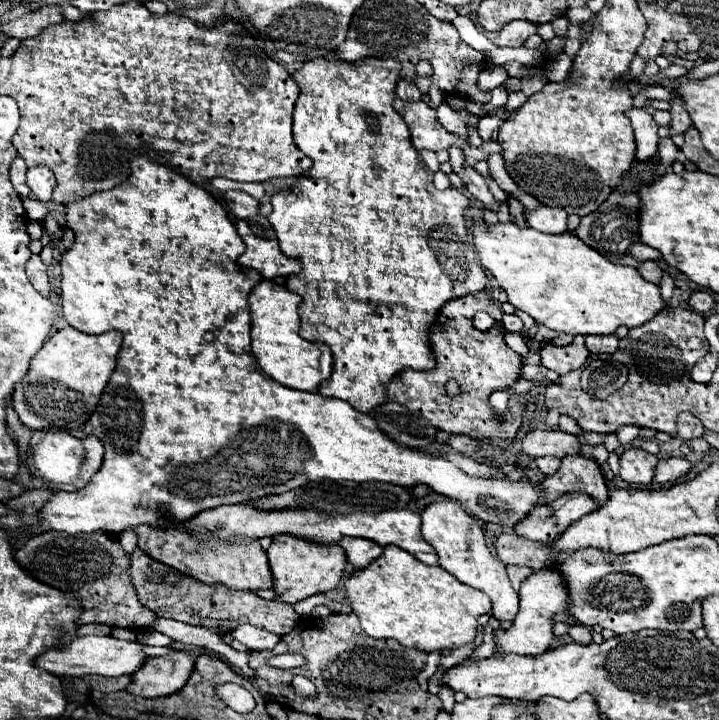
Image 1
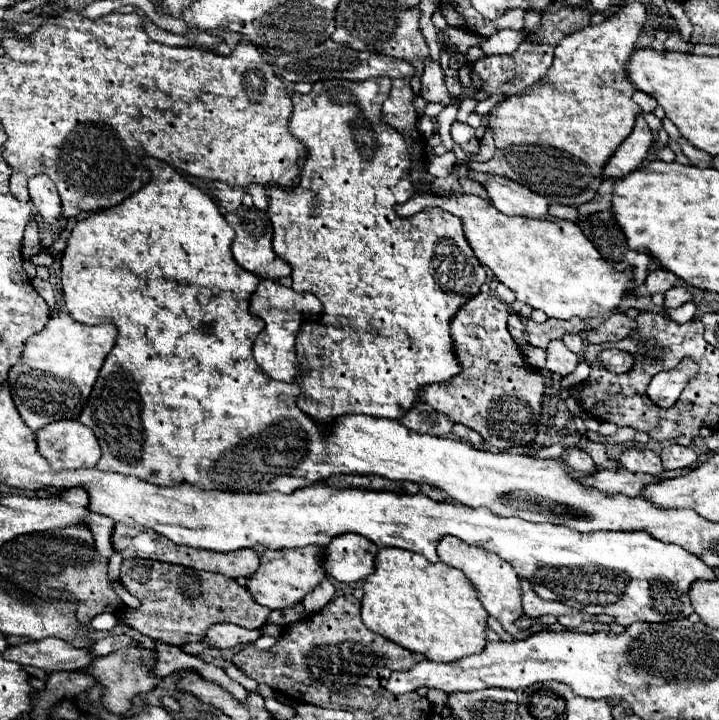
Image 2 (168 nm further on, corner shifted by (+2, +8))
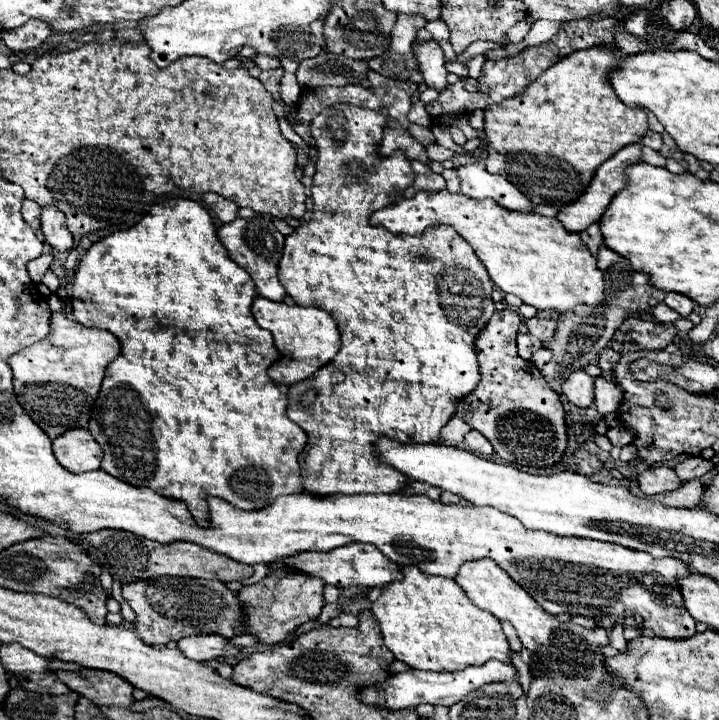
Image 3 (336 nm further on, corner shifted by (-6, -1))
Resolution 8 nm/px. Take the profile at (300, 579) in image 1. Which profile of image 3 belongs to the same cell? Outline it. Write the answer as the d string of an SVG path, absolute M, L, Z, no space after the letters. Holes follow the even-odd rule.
M276 568L262 582L246 586L242 592L238 592L238 598L246 610L250 634L256 634L260 644L280 644L294 632L294 628L320 616L324 606L322 590L324 580L320 578L300 572L284 572L284 568Z

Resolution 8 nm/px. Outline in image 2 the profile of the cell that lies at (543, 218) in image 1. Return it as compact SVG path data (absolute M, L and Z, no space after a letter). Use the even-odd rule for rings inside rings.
M474 169L468 171L468 177L480 183L496 209L504 215L524 215L524 217L548 217L548 199L532 193L528 187L506 179L494 173L478 173Z

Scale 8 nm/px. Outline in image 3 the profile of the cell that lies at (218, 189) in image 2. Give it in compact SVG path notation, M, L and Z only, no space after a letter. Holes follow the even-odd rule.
M206 192L202 196L202 200L210 208L210 212L216 214L216 218L220 222L232 222L232 220L238 218L238 204L236 202L228 200L228 198L224 198L224 196L216 194L216 192Z

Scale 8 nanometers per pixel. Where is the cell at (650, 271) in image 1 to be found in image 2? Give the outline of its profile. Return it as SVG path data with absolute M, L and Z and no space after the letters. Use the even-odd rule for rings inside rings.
M656 269L652 273L648 273L648 279L646 279L646 289L650 295L654 293L666 293L668 289L676 287L678 285L678 279L676 275L664 271L664 269Z

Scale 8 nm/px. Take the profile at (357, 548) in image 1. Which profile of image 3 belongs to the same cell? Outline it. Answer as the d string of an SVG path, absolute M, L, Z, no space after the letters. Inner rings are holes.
M348 544L344 548L334 548L330 552L314 552L314 550L302 552L302 554L296 554L292 558L284 560L282 566L310 574L310 576L318 576L326 584L332 584L336 588L350 588L350 586L376 588L376 586L384 586L396 578L396 570L398 570L398 566L392 564L372 544Z

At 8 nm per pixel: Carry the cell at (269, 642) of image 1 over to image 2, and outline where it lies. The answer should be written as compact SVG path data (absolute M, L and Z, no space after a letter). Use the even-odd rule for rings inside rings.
M216 623L212 625L206 635L202 637L202 643L212 649L234 649L244 643L252 643L260 637L258 629L244 629L230 623Z

